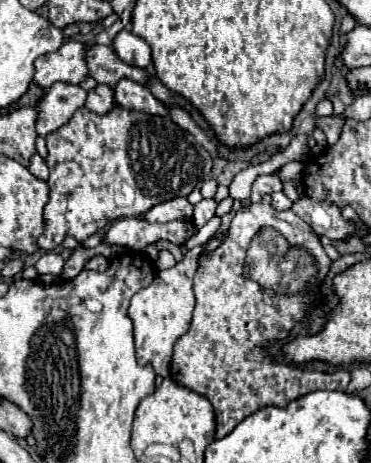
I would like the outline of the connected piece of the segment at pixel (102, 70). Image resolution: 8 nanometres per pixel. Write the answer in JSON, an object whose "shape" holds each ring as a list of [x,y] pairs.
{"shape":[[[97,43],[85,45],[85,47],[87,47],[87,67],[97,83],[105,83],[113,87],[119,79],[127,77],[127,79],[147,85],[147,79],[151,75],[149,69],[139,69],[139,67],[131,67],[123,63],[111,47],[97,45]]]}

